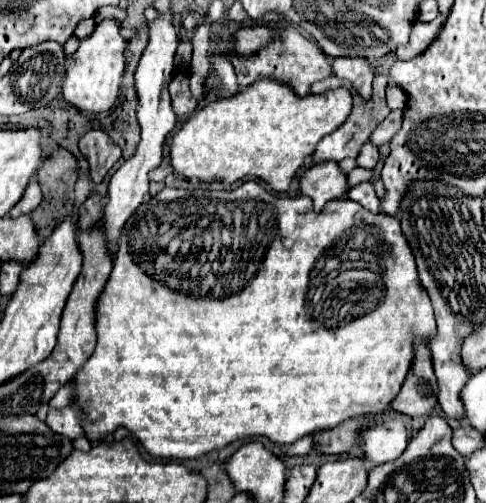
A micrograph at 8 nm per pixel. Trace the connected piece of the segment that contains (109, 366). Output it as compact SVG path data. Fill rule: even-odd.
M247 181L233 191L187 191L165 187L155 197L147 197L127 219L119 237L111 277L95 303L95 331L97 347L89 361L71 379L73 405L83 411L81 425L85 437L95 443L101 435L115 433L115 429L125 427L137 437L145 451L155 457L193 459L255 435L263 435L277 445L291 445L317 429L335 427L345 419L383 413L399 393L409 371L413 359L413 337L421 337L423 341L433 337L435 317L429 295L419 281L409 243L401 233L399 219L383 213L371 213L349 199L329 201L321 213L315 213L311 201L301 195L275 197L259 183ZM267 197L273 199L277 211L269 207Z

